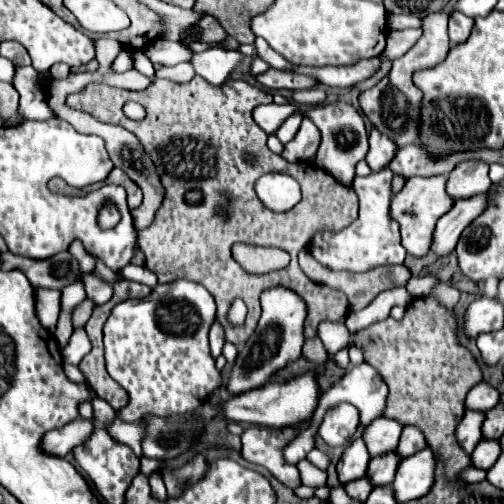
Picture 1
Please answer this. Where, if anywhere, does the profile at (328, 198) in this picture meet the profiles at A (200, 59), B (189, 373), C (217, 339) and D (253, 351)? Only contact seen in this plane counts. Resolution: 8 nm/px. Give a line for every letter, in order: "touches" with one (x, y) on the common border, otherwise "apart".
A: touches (211, 82)
B: touches (197, 283)
C: touches (223, 328)
D: touches (260, 309)

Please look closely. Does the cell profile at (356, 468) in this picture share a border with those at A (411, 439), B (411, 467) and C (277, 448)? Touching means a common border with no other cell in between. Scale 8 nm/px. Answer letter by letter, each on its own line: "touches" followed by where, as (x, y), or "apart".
A: apart
B: apart
C: apart

